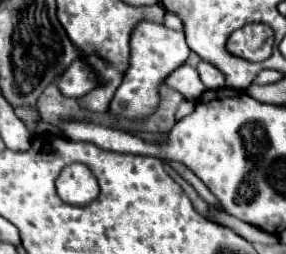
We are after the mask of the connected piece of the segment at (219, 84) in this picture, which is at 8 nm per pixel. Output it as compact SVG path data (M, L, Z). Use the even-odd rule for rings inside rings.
M199 62L197 64L197 72L199 72L199 78L201 82L211 88L211 90L217 90L217 88L223 88L225 86L225 78L223 78L223 72L217 70L213 64L207 64L207 62Z

